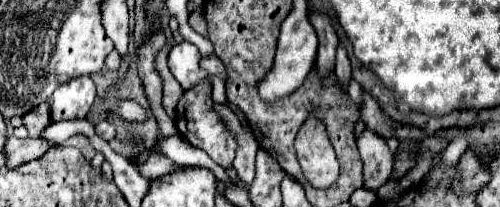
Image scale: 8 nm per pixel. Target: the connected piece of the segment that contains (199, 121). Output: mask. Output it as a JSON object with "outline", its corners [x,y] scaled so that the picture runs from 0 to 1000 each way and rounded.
{"outline":[[[408,382],[396,401],[396,420],[384,420],[376,440],[368,440],[356,527],[352,527],[352,623],[364,643],[364,662],[372,662],[388,710],[412,729],[424,778],[432,778],[436,797],[444,797],[448,816],[464,807],[468,749],[472,749],[472,662],[464,633],[452,623],[444,565],[432,546],[428,527],[428,488],[424,488],[424,401],[420,382]]]}

